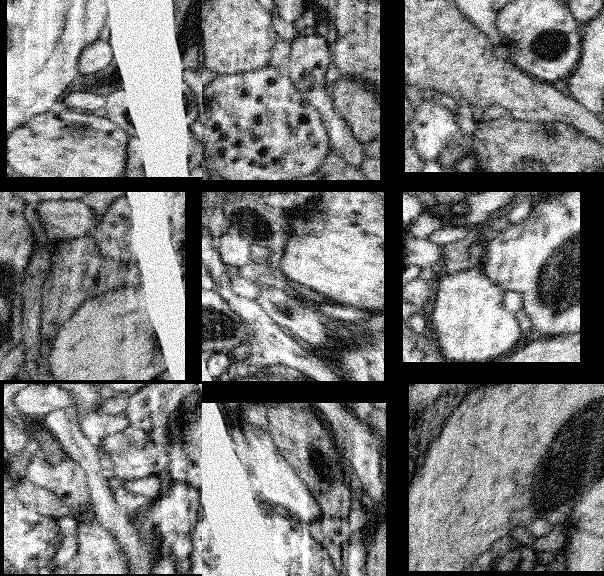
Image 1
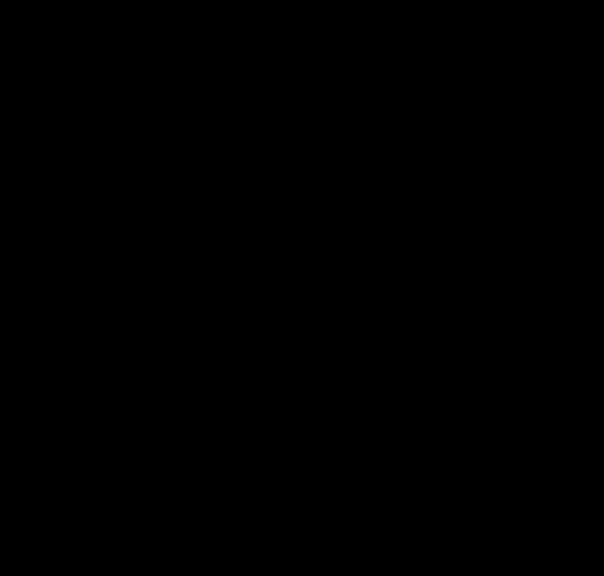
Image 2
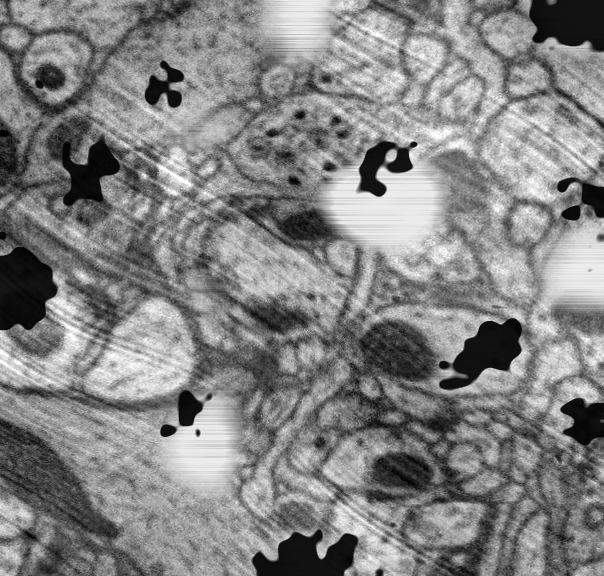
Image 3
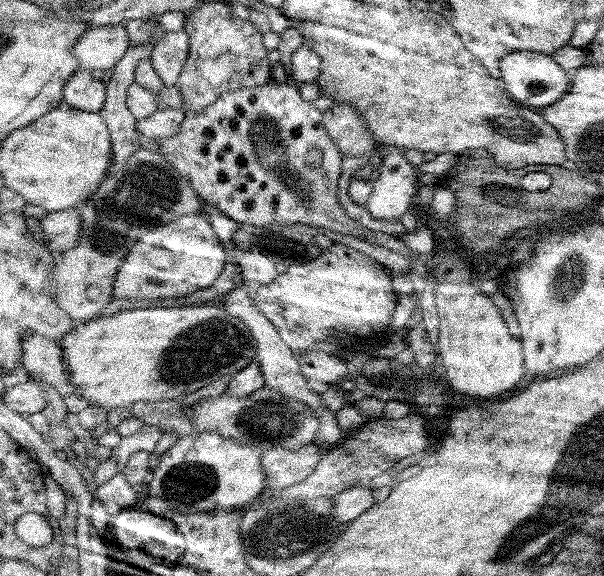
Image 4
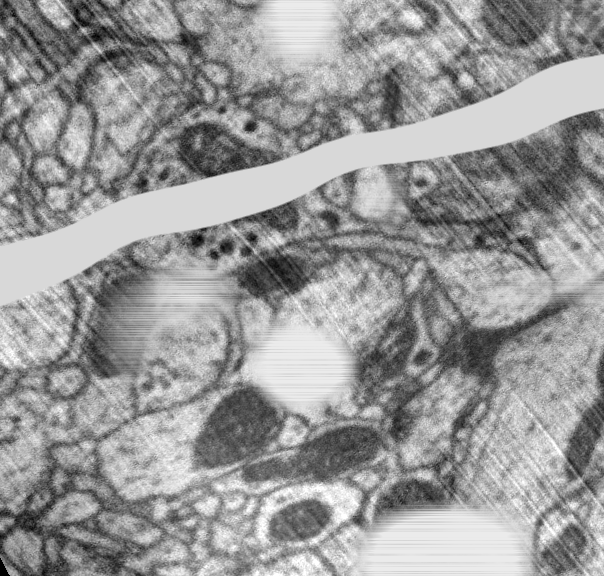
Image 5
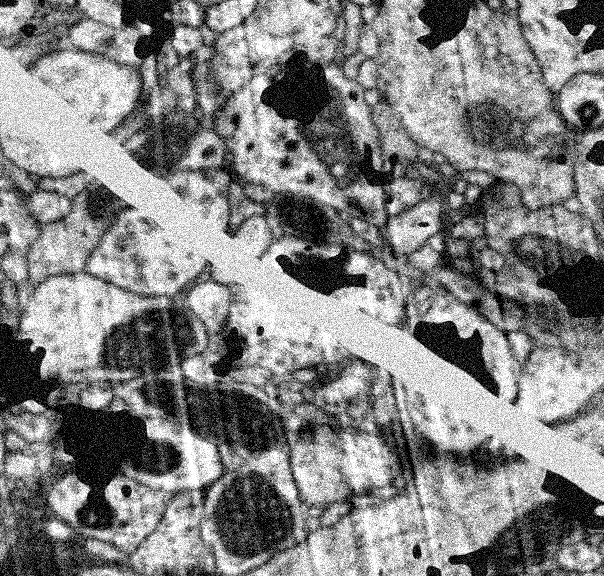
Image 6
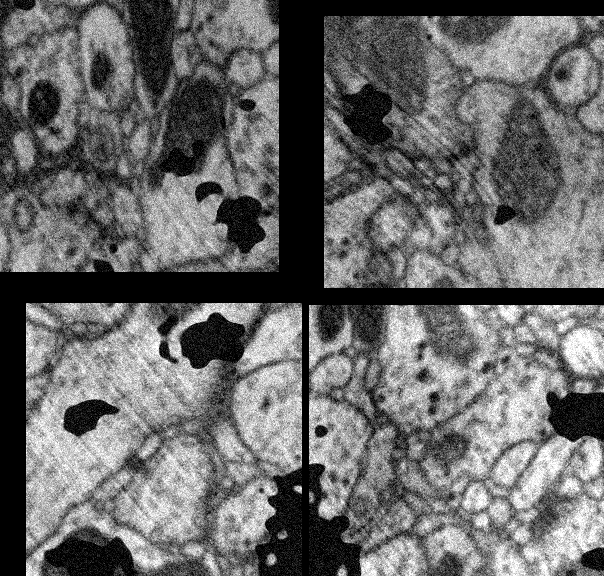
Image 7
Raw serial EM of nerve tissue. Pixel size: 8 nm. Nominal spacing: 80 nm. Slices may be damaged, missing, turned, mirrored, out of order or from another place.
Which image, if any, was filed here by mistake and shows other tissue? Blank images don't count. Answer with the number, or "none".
none

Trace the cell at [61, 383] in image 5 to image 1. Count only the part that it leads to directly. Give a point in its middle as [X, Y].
[62, 218]

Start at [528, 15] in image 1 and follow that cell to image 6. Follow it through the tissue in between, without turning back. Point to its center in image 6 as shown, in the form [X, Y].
[588, 101]

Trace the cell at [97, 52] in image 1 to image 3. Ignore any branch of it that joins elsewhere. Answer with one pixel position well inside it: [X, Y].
[509, 37]

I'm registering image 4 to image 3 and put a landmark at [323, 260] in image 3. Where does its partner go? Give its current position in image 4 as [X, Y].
[281, 275]

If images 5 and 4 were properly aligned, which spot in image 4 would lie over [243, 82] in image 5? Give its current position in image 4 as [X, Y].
[323, 85]

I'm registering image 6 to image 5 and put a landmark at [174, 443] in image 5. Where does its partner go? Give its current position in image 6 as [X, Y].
[104, 322]

